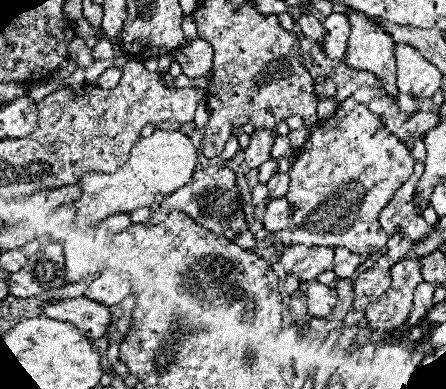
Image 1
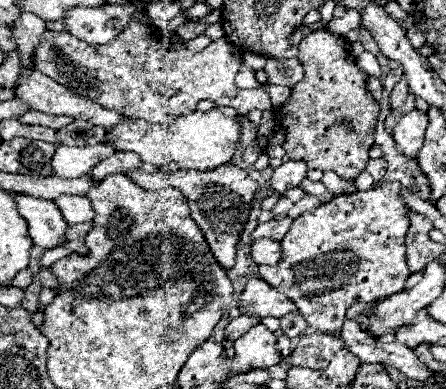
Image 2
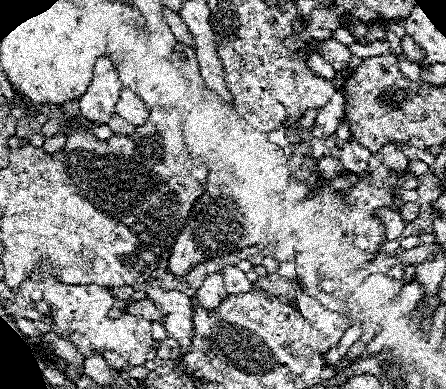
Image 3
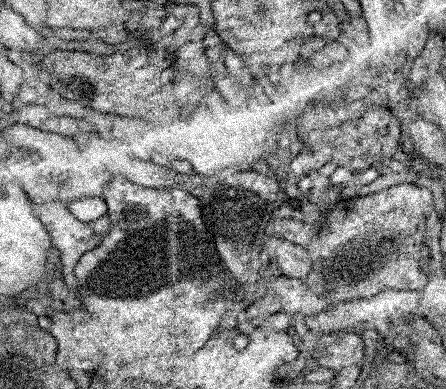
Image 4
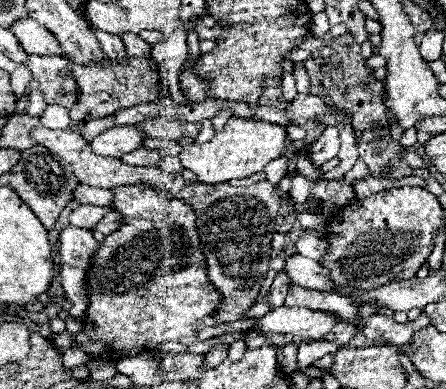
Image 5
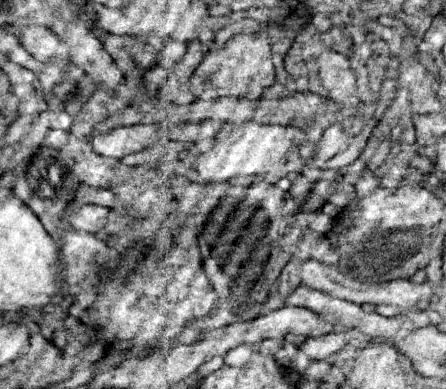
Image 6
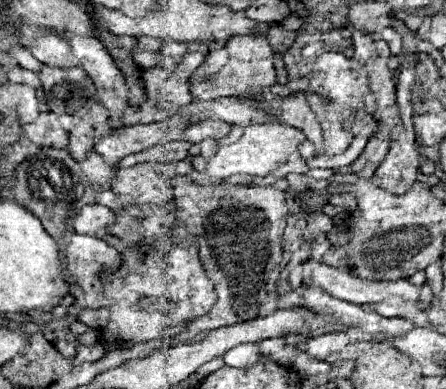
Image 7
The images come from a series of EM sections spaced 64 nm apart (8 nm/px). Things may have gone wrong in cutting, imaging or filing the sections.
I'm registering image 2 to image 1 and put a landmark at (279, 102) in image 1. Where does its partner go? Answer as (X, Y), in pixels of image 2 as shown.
(325, 154)

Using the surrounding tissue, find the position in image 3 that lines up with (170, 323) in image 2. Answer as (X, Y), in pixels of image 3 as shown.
(95, 249)

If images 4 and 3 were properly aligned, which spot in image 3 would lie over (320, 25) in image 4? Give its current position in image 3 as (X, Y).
(417, 154)

